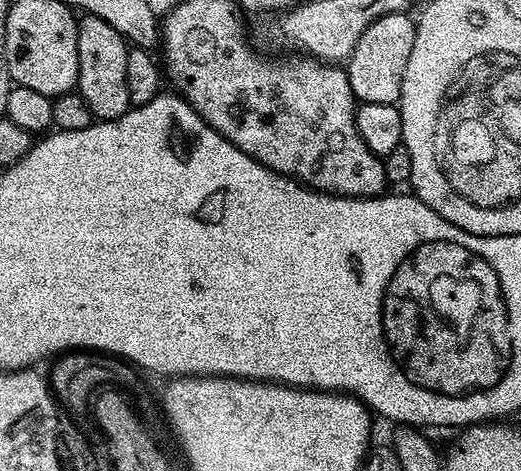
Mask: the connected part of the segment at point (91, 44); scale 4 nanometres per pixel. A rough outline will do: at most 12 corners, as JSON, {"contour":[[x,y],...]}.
{"contour":[[77,23],[76,92],[97,121],[129,112],[127,38]]}

